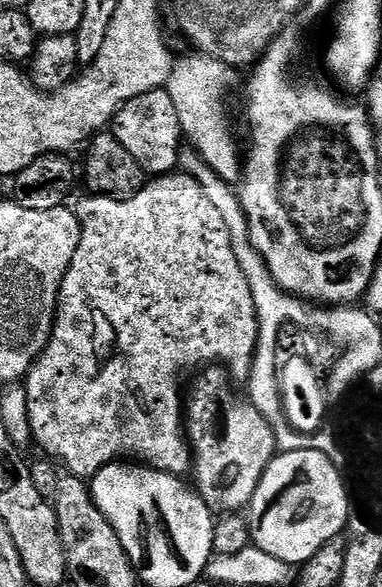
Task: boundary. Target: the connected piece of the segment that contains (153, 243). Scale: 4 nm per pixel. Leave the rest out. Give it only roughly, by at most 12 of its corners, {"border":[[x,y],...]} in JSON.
{"border":[[183,172],[75,207],[35,441],[194,466],[180,389],[247,379],[250,284]]}

